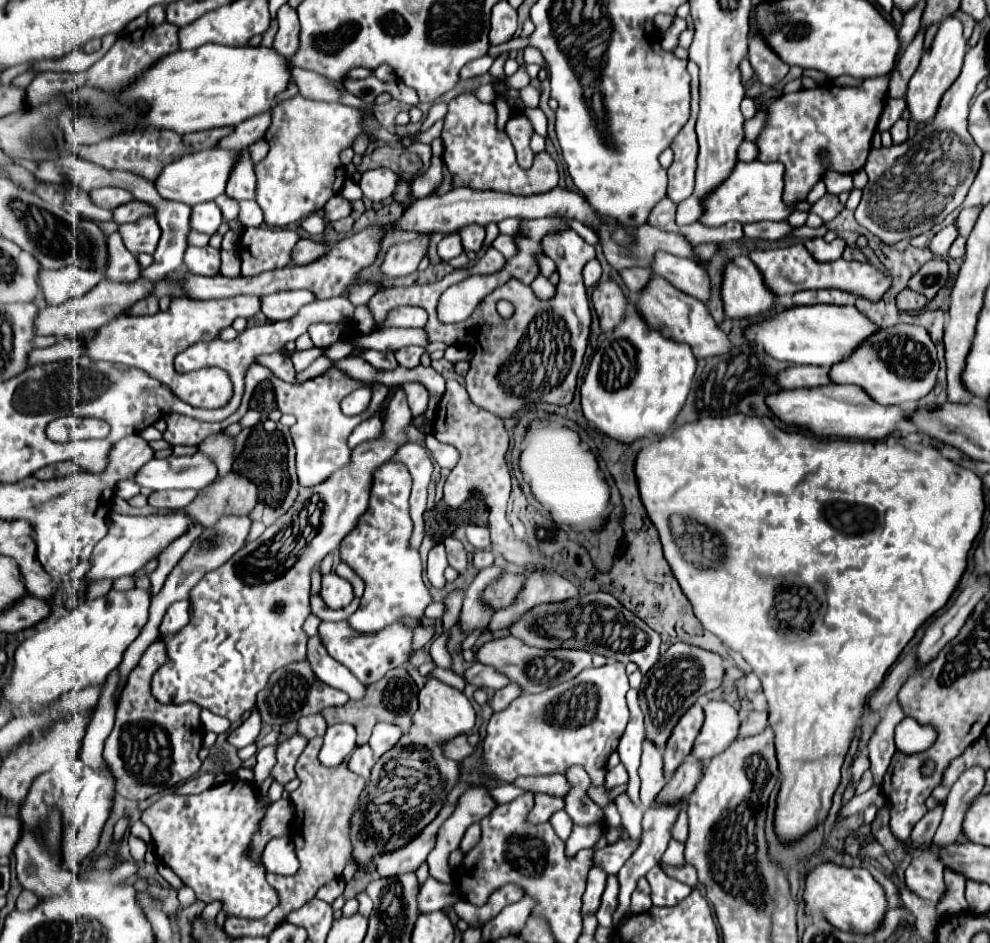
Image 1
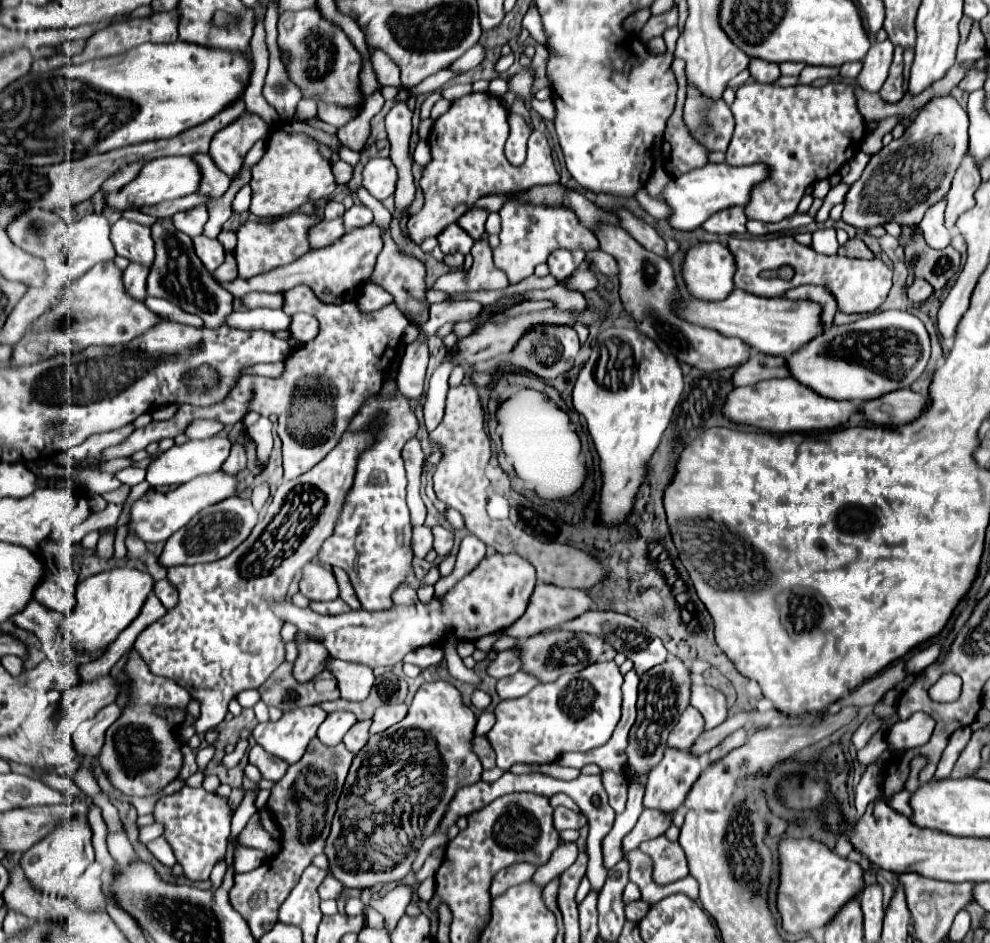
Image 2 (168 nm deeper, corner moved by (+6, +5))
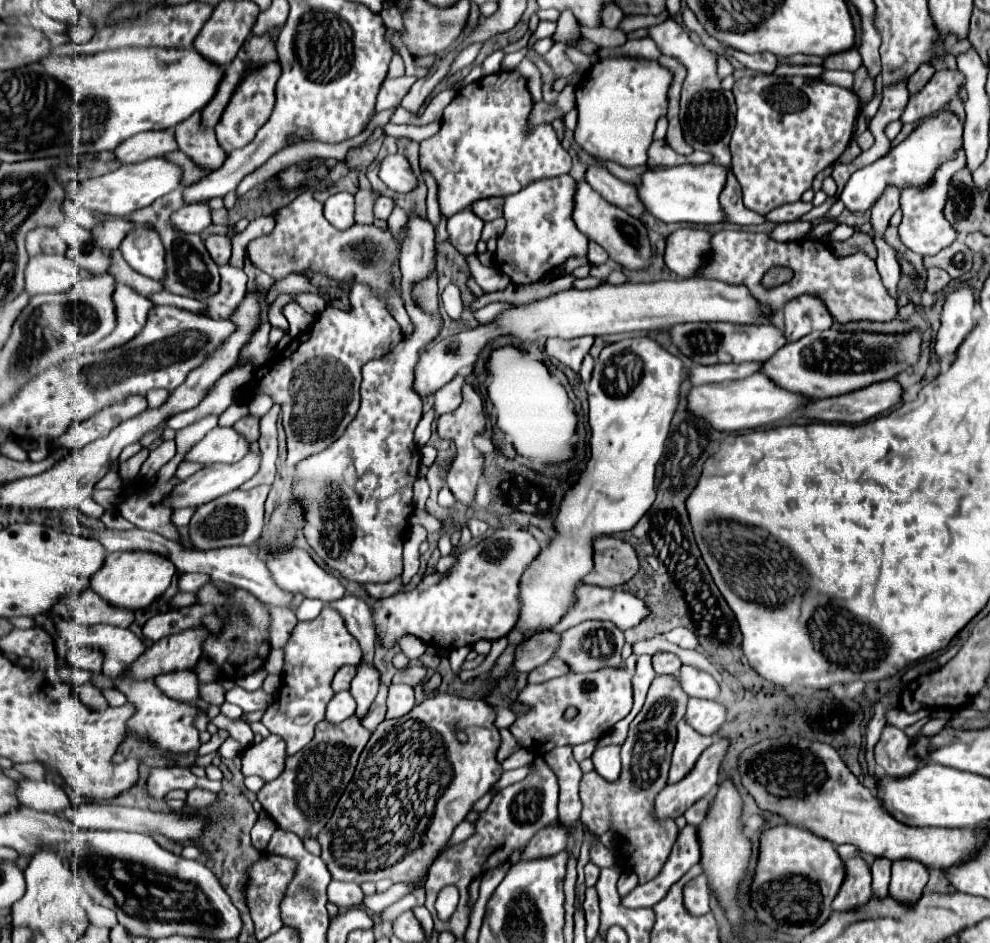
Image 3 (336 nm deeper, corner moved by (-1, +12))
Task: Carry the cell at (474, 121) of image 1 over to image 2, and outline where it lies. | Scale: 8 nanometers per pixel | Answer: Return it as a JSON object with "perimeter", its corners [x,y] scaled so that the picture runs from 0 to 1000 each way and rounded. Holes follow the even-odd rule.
{"perimeter":[[[474,99],[460,105],[454,118],[437,130],[433,143],[435,173],[427,179],[427,188],[423,192],[429,207],[429,217],[413,232],[413,249],[417,258],[425,260],[429,251],[443,249],[445,243],[462,234],[482,211],[490,207],[522,205],[540,196],[565,194],[565,183],[561,181],[557,158],[548,141],[536,143],[532,171],[528,175],[514,175],[508,162],[514,141],[512,124],[514,120],[504,103],[496,99]]]}

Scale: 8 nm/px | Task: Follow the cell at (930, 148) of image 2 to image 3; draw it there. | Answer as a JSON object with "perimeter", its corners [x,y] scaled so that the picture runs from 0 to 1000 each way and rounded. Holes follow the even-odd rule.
{"perimeter":[[[949,117],[945,123],[939,123],[937,127],[931,127],[913,151],[909,151],[905,157],[901,157],[895,165],[885,170],[883,174],[863,182],[853,197],[848,212],[859,225],[875,225],[885,216],[885,212],[893,206],[893,199],[905,197],[909,204],[913,199],[937,199],[941,195],[941,187],[945,185],[945,178],[949,174],[966,168],[966,163],[972,157],[972,134],[974,129],[958,117]]]}

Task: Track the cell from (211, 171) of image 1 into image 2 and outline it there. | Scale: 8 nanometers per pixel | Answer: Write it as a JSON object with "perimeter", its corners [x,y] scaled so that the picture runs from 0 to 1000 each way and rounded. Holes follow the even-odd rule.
{"perimeter":[[[161,166],[155,171],[148,171],[146,177],[142,179],[142,183],[128,194],[124,200],[116,203],[116,205],[106,205],[106,217],[114,224],[126,224],[126,222],[140,222],[140,220],[153,220],[159,217],[163,213],[171,213],[171,211],[179,211],[179,209],[187,209],[193,205],[199,205],[203,186],[201,186],[201,177],[195,175],[193,166]]]}

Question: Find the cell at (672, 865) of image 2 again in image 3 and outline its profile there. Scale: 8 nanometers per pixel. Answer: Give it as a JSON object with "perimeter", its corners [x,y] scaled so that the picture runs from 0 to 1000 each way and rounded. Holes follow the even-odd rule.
{"perimeter":[[[663,717],[653,744],[640,766],[632,787],[628,789],[628,823],[624,829],[616,831],[602,819],[594,819],[586,827],[586,848],[588,848],[588,874],[602,887],[612,880],[620,880],[626,891],[626,906],[632,912],[632,918],[644,927],[646,937],[663,931],[669,923],[669,916],[679,903],[679,895],[687,880],[681,870],[659,870],[659,853],[663,842],[673,834],[679,793],[683,787],[683,768],[691,761],[695,749],[695,738],[683,725],[683,717]]]}

